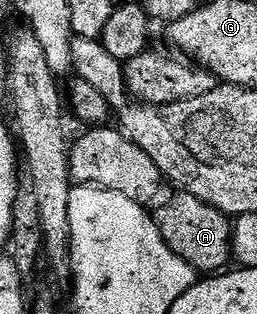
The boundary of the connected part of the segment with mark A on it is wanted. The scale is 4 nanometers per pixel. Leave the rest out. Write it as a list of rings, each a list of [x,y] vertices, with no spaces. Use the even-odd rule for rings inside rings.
[[[185,193],[173,200],[174,207],[162,205],[157,208],[156,222],[168,249],[179,255],[188,266],[198,273],[218,273],[232,259],[230,250],[231,220],[222,211]]]

